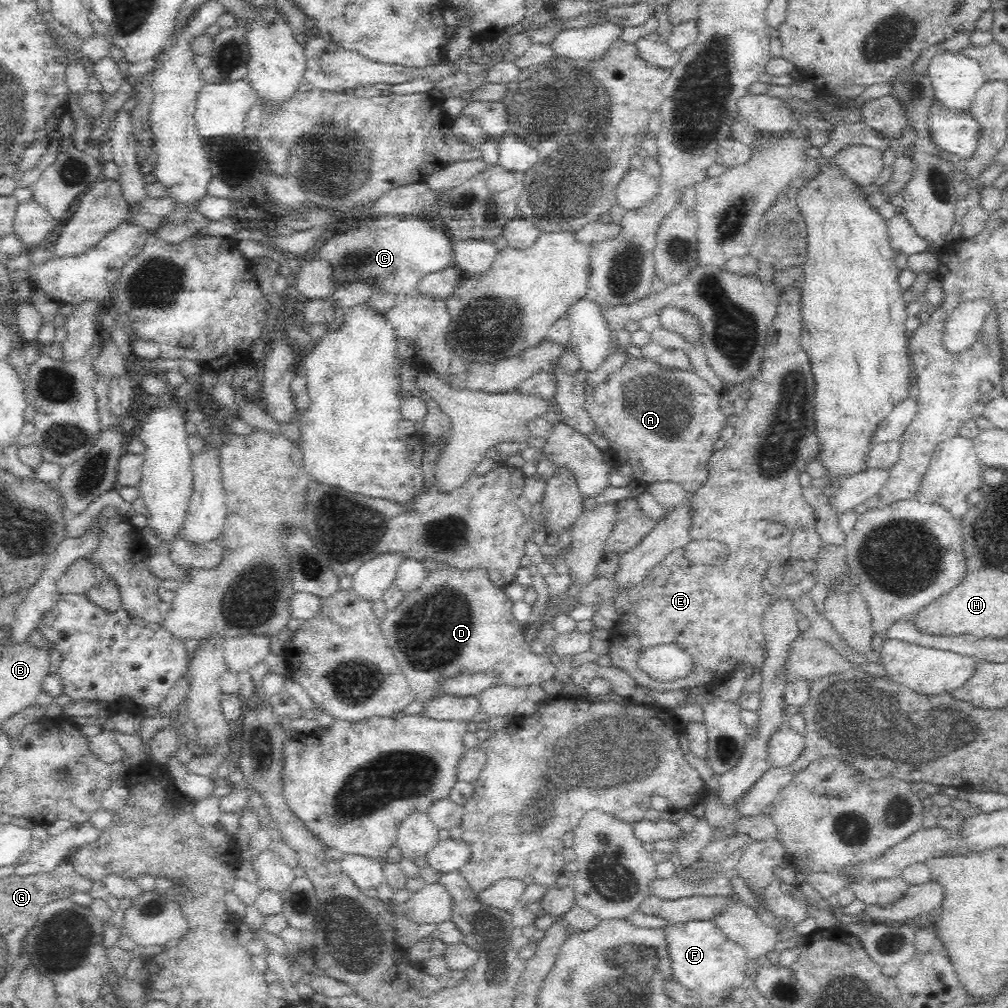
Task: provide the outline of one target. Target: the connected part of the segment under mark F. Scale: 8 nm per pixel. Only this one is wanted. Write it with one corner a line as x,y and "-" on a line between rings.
698,919
680,924
668,923
662,929
666,931
672,979
698,994
702,1005
722,1005
734,989
745,985
748,963
746,950
730,944
717,923
710,919

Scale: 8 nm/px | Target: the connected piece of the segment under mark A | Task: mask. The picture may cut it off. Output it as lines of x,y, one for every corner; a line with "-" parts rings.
629,356
624,365
613,372
608,378
594,386
592,390
585,392
586,395
586,410
590,413
592,421
594,421
595,426
600,428
603,436
608,440
609,446
617,451
618,458
622,459
623,464
628,464
632,467
635,472
635,480
647,485
653,482
670,481
682,484
688,494
695,490
695,487
699,487
701,482
704,482
707,477
706,465
709,461
710,455
715,451
714,444
721,437
720,432
726,428
726,417
721,411
719,406
718,393
710,386
710,383
706,379
700,378
694,370
680,370
671,369
659,365
657,362
653,362
648,359
634,358

